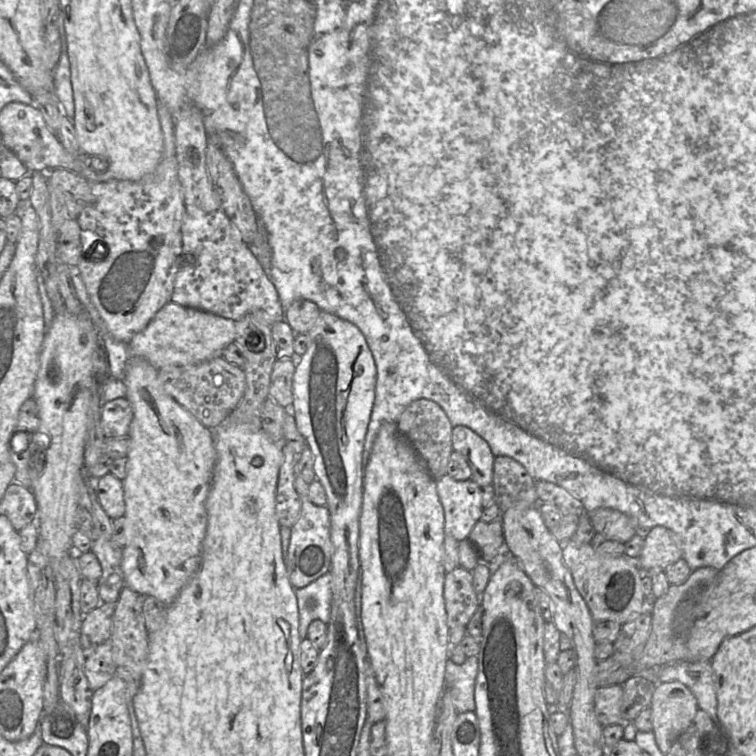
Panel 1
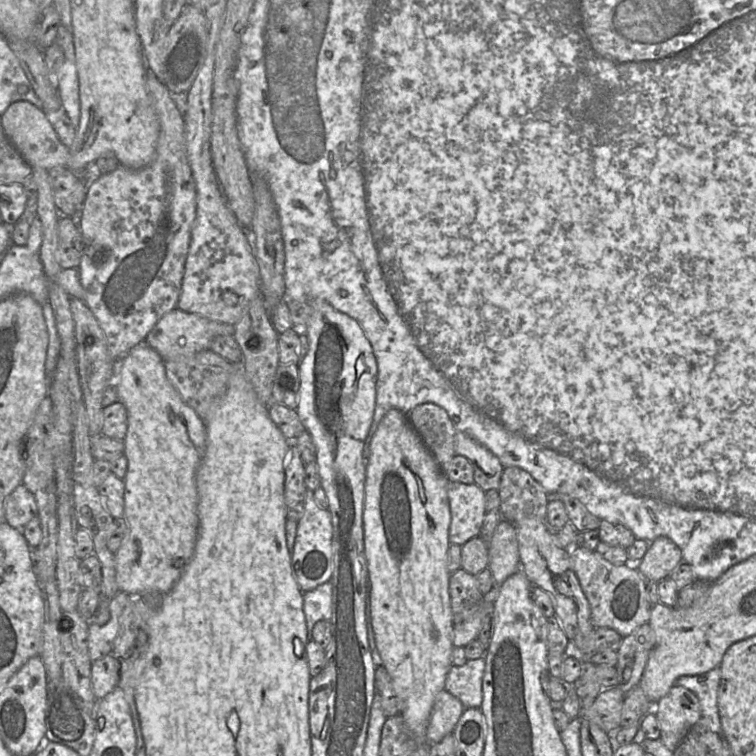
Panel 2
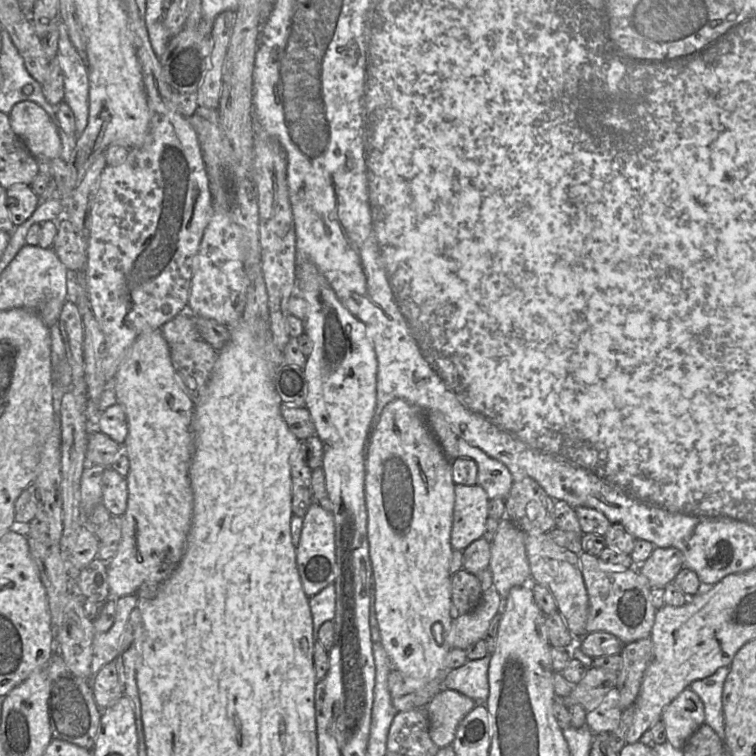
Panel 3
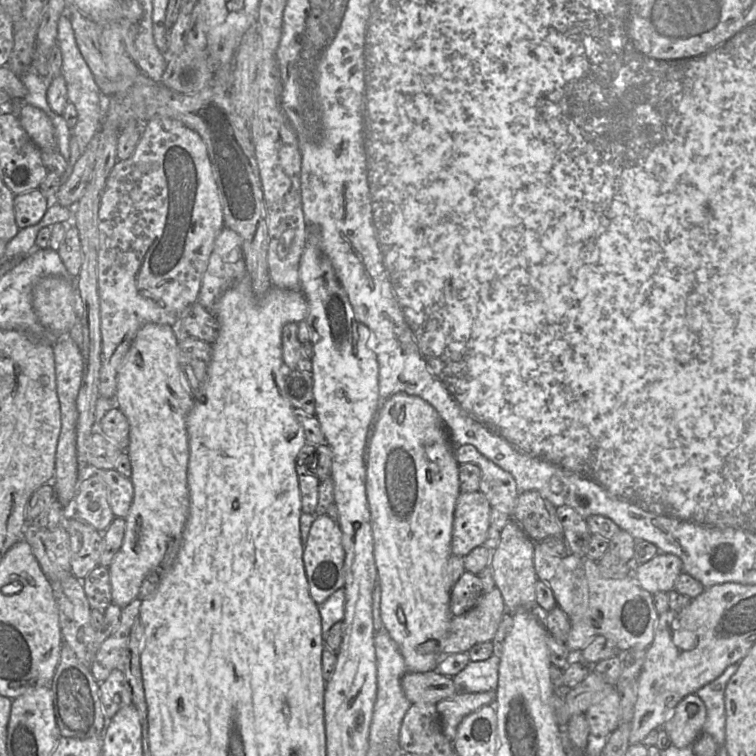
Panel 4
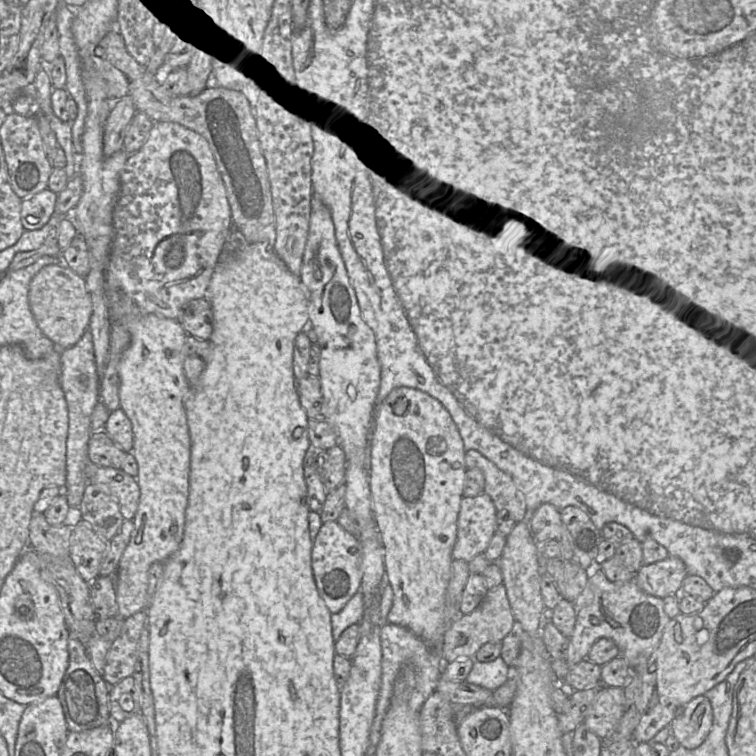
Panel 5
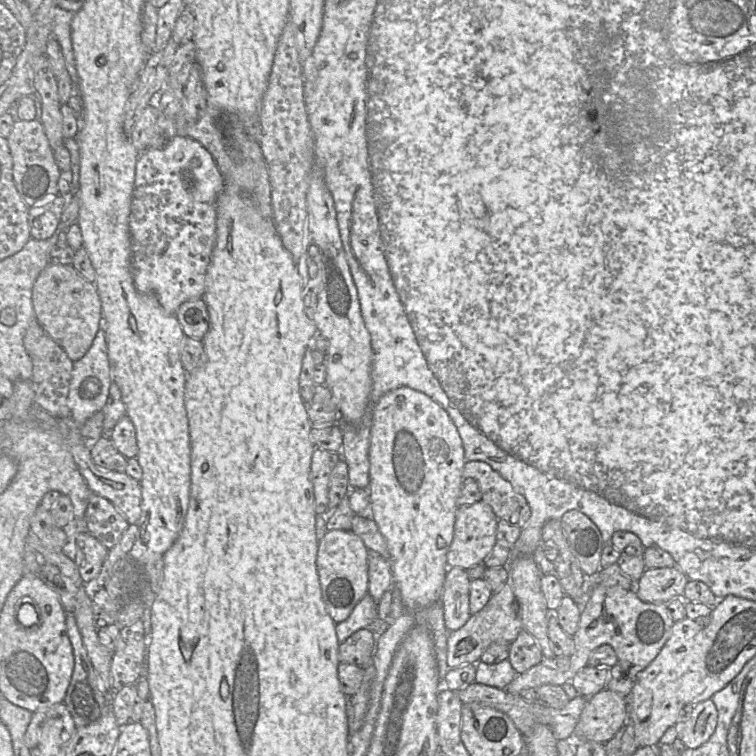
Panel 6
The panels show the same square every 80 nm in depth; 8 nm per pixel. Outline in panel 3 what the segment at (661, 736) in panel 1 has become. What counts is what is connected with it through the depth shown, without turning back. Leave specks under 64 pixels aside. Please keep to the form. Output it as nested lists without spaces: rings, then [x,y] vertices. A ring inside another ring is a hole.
[[[690,688],[684,689],[664,709],[661,715],[668,742],[682,749],[688,739],[705,723],[703,702]]]

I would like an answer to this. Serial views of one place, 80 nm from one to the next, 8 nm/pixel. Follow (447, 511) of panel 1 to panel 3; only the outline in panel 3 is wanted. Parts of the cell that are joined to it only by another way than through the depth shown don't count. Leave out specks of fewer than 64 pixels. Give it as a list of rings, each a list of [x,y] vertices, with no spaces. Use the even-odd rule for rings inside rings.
[[[479,485],[454,487],[451,545],[453,550],[464,551],[475,540],[482,538],[488,516],[489,498]]]

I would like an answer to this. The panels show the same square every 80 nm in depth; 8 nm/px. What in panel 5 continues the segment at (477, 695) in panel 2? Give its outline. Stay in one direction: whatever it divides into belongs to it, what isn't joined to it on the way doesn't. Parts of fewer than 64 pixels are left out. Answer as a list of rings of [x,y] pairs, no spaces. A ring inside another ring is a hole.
[[[501,658],[490,662],[475,661],[466,682],[494,691],[511,676],[511,668]]]

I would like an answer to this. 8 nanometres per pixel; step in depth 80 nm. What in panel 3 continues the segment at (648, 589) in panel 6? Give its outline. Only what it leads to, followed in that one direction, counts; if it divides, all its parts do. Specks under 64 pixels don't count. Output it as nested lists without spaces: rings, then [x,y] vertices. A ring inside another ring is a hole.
[[[655,547],[637,570],[650,587],[664,588],[668,583],[674,581],[683,567],[683,554],[680,550],[673,547]]]

